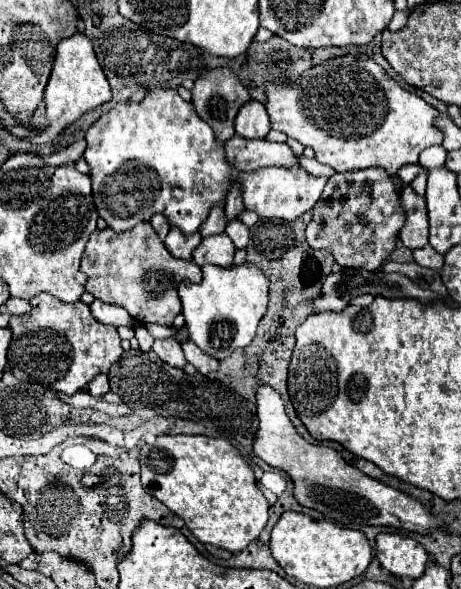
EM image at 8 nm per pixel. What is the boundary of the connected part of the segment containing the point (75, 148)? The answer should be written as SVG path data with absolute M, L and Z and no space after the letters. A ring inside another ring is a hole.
M80 139L80 141L72 143L70 147L66 147L64 151L50 155L40 155L40 157L42 157L48 165L61 166L66 163L76 163L76 161L82 157L84 149L86 149L86 141L84 141L84 139Z

